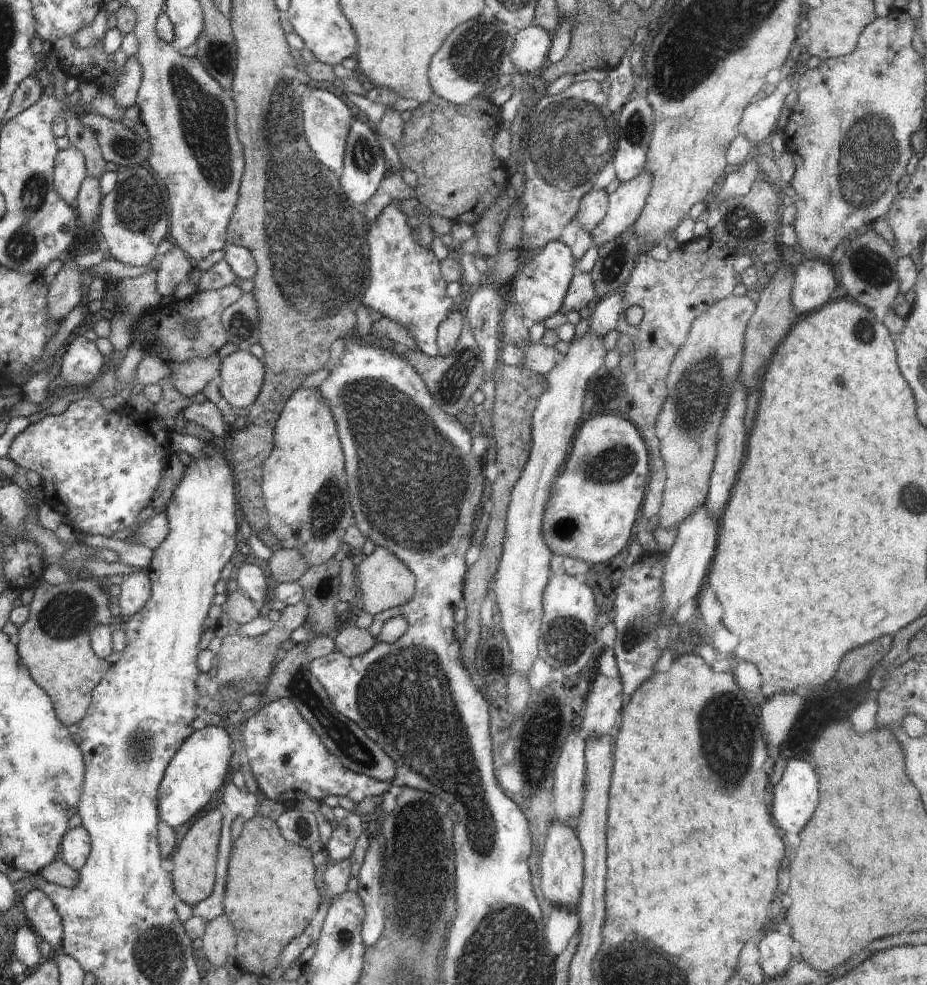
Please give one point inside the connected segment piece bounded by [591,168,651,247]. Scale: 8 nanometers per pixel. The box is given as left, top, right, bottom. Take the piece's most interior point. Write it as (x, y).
(625, 204)

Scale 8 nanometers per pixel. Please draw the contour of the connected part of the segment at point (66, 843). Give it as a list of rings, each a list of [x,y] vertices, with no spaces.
[[[82,826],[68,829],[61,842],[60,858],[79,871],[85,864],[91,849],[91,838]]]

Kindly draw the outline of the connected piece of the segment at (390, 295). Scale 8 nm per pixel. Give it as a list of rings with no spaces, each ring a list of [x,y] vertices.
[[[398,199],[390,201],[389,205],[376,217],[368,222],[367,243],[369,248],[368,262],[370,284],[362,302],[367,308],[380,312],[384,318],[400,325],[414,339],[417,348],[426,356],[439,356],[437,332],[439,326],[448,318],[454,308],[452,298],[446,295],[447,282],[442,276],[439,260],[432,249],[427,249],[415,239],[413,228],[406,223],[408,216],[398,208]]]

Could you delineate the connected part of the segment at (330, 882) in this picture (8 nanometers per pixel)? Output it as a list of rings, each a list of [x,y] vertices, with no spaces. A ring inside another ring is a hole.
[[[349,859],[339,863],[326,862],[322,867],[325,874],[323,890],[320,891],[321,901],[307,930],[307,933],[311,936],[312,943],[320,937],[320,931],[330,908],[330,903],[343,892],[348,891],[347,884],[351,876],[350,868]]]

